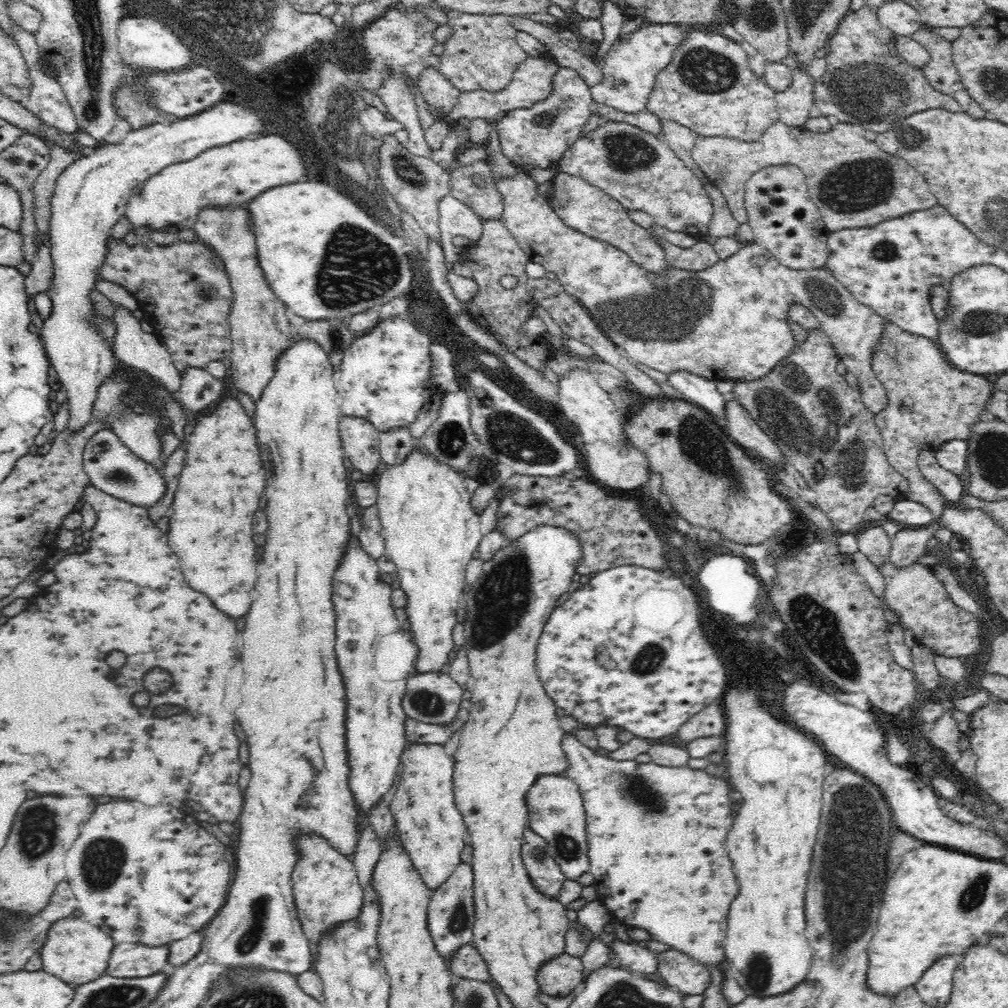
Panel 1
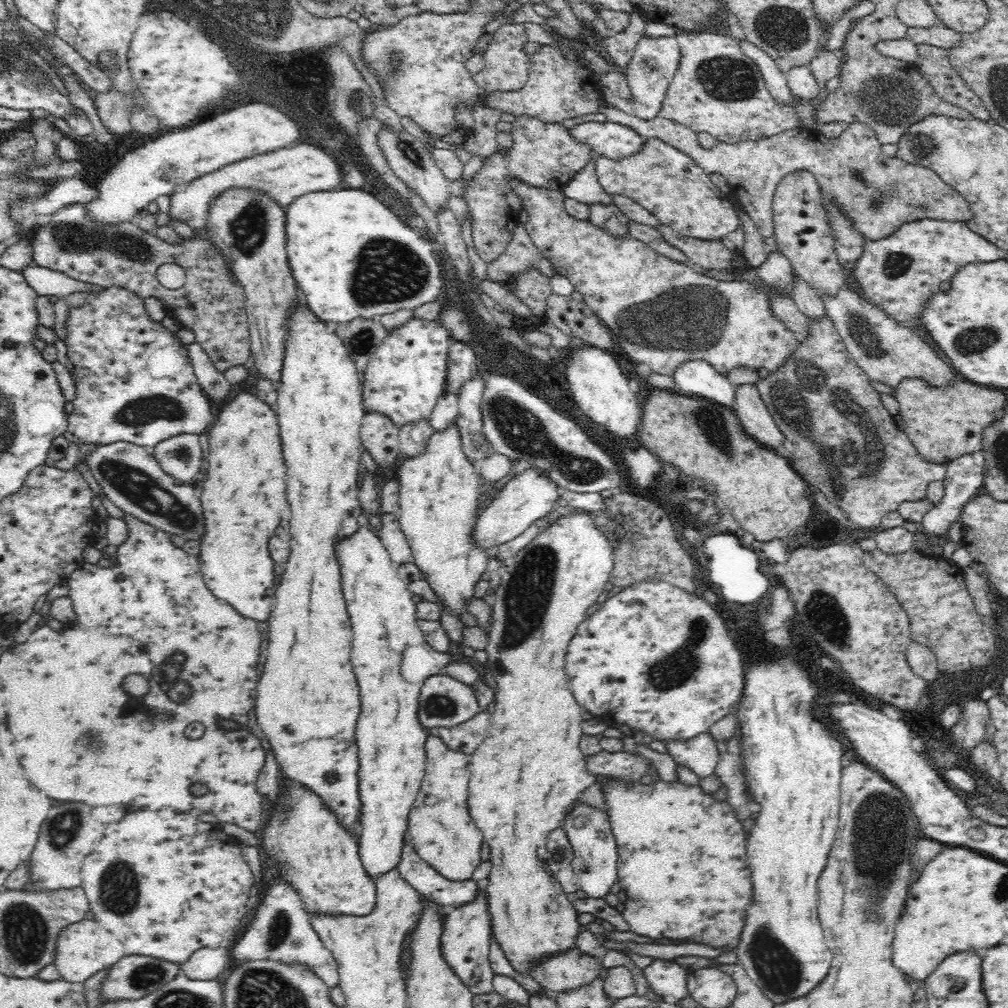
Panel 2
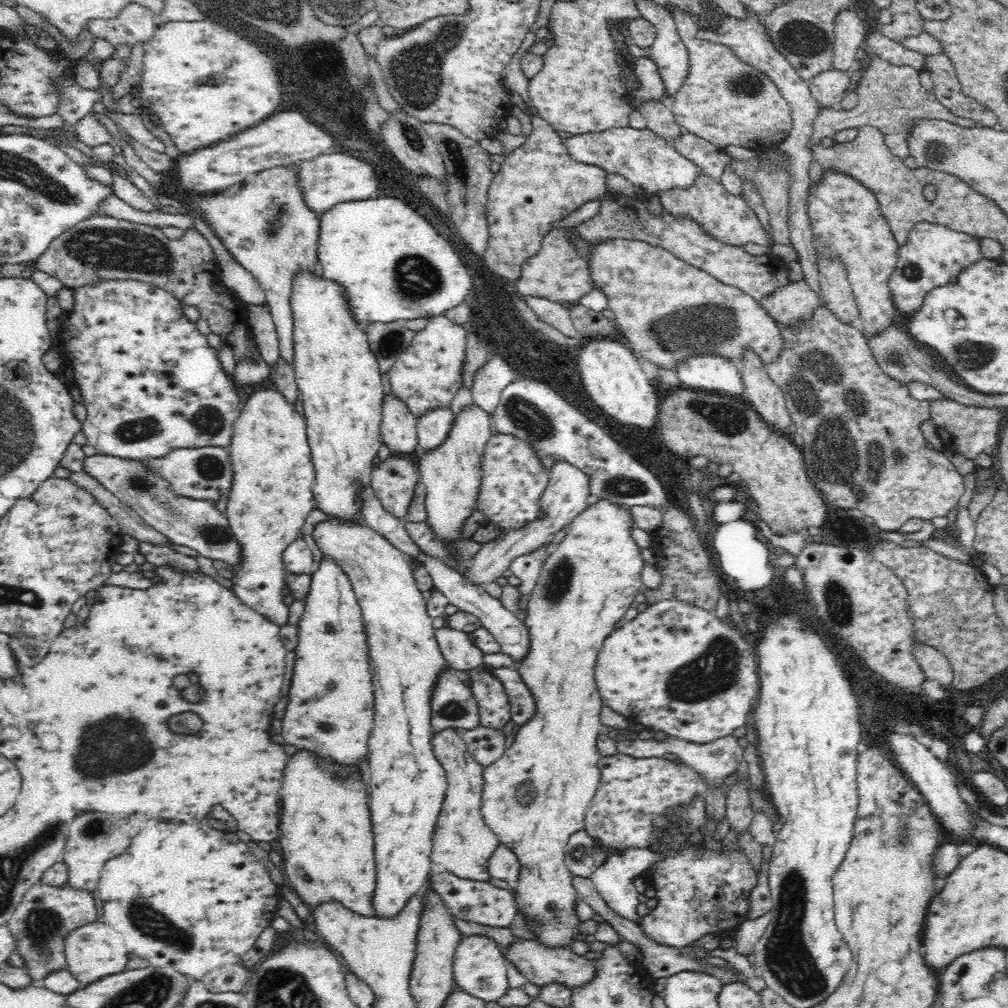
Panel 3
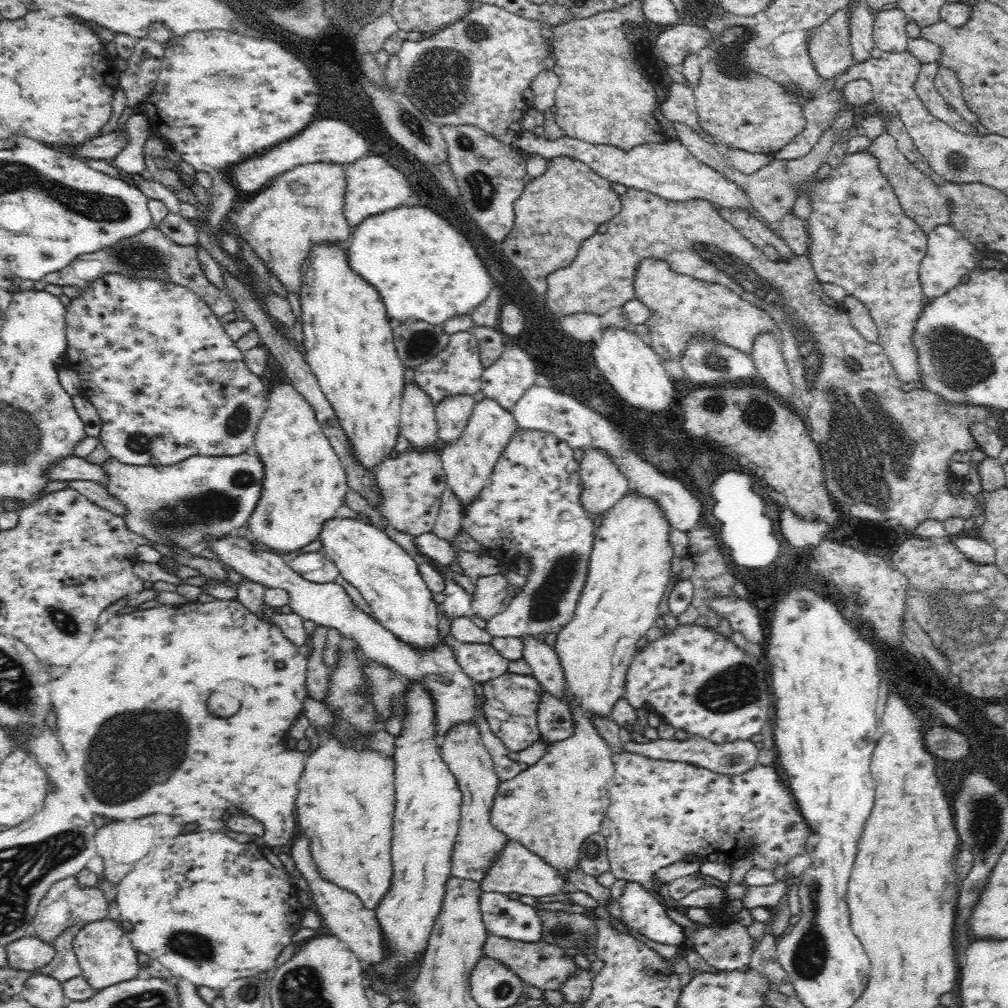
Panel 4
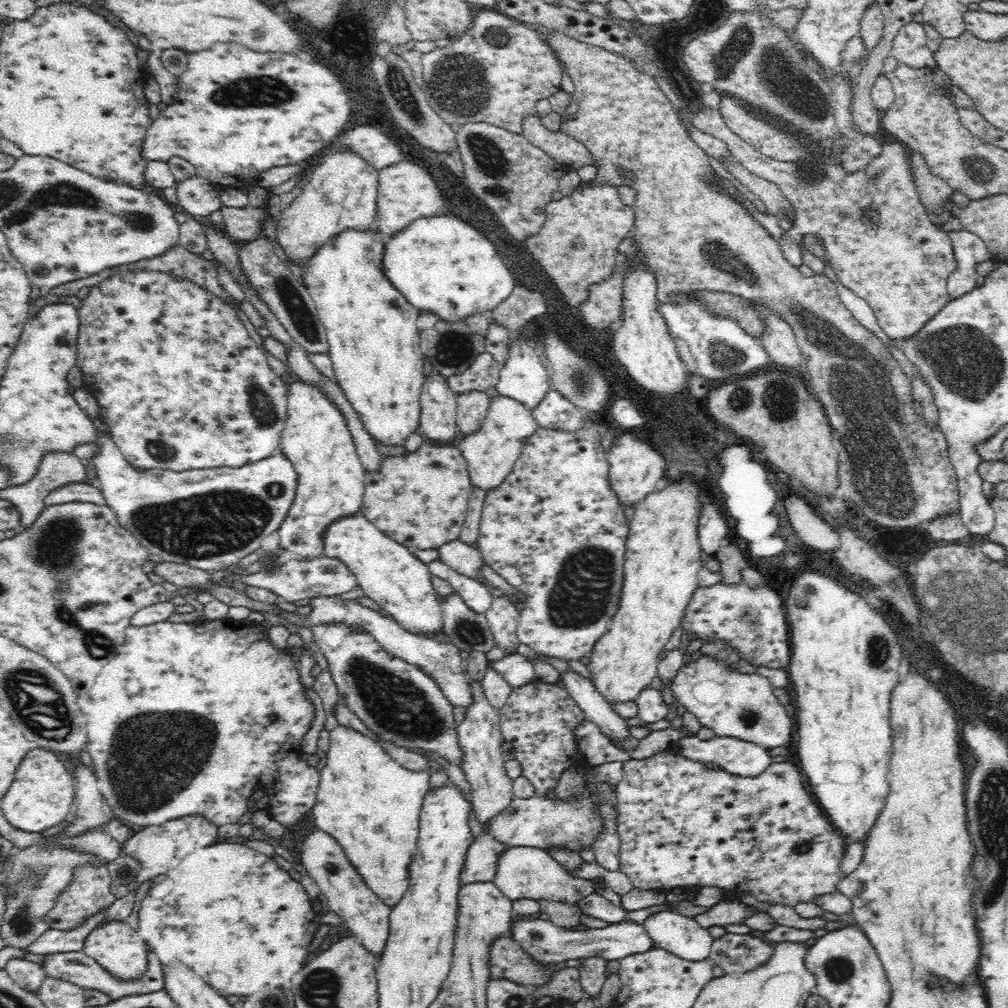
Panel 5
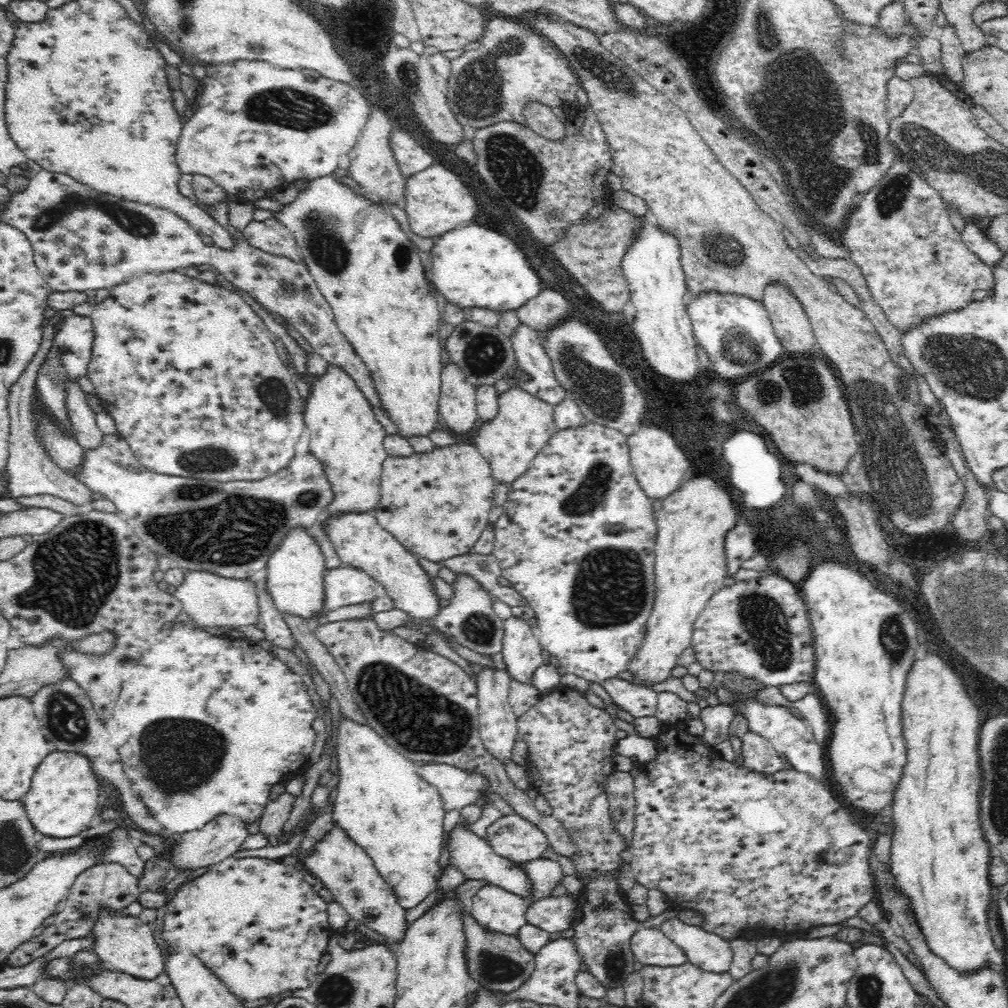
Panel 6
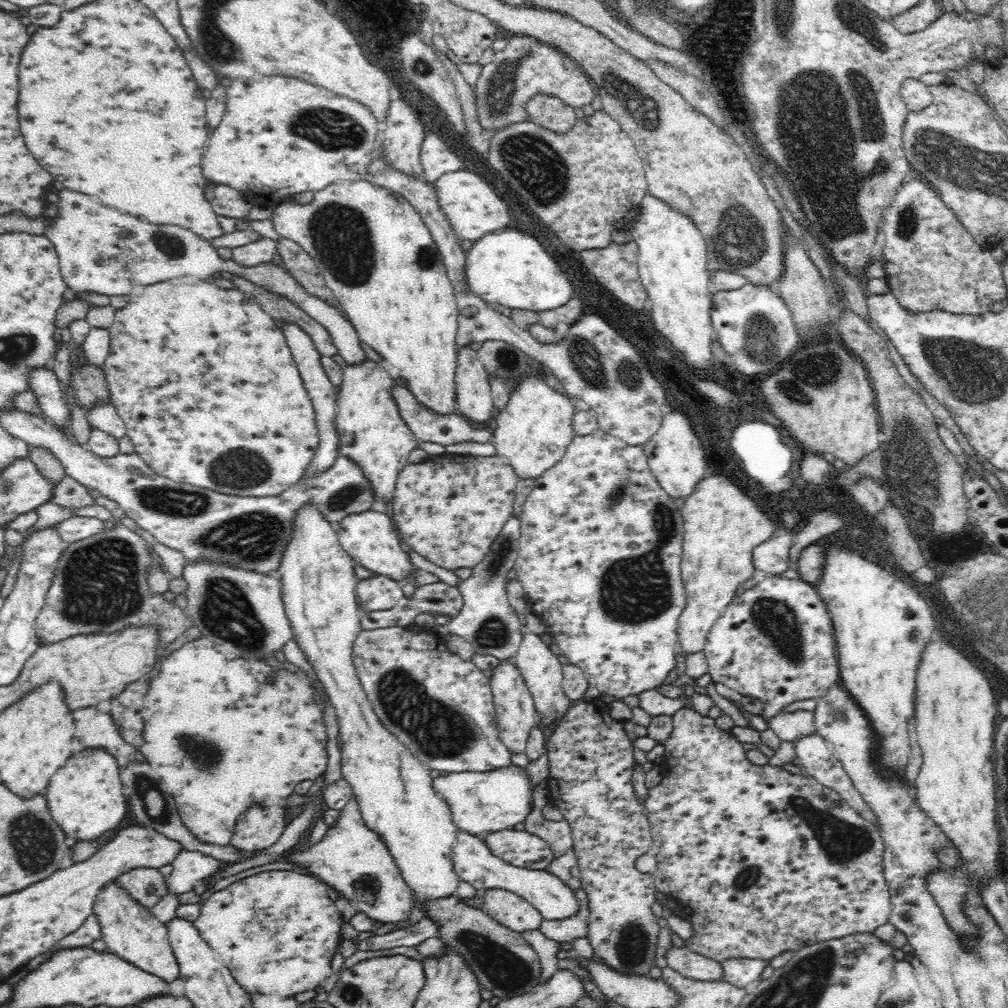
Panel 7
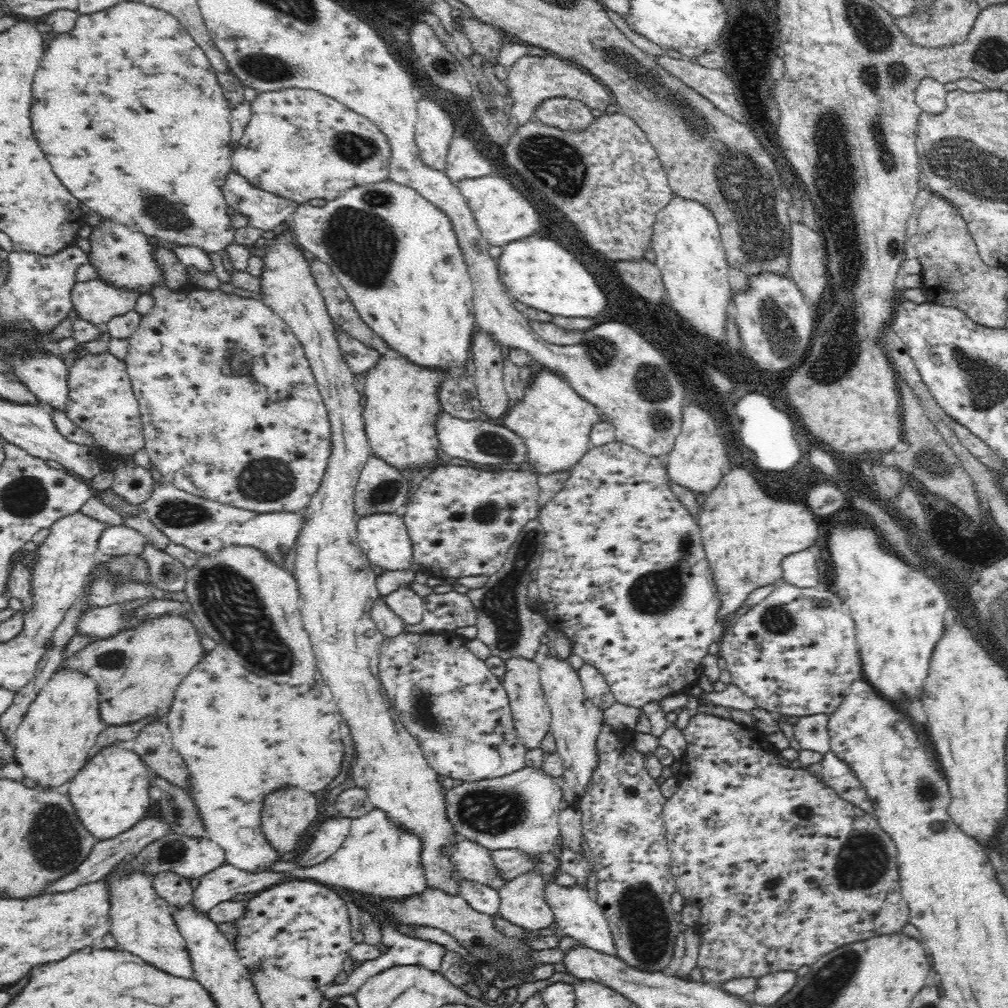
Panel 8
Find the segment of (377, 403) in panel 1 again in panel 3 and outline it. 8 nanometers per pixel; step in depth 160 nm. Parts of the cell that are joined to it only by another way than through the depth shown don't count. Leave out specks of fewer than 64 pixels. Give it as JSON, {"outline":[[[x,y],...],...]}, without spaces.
{"outline":[[[434,316],[428,320],[428,326],[424,330],[417,332],[414,339],[414,348],[408,354],[397,356],[397,361],[388,371],[390,382],[390,394],[394,394],[394,398],[401,399],[405,406],[409,408],[412,415],[423,415],[426,411],[434,408],[442,408],[449,406],[454,400],[456,393],[463,386],[463,366],[466,358],[467,330],[464,326],[456,324],[445,316]]]}

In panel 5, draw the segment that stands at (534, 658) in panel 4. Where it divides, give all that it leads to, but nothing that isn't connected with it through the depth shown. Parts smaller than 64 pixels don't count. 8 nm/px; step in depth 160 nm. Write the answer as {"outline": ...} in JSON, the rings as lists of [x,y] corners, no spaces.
{"outline":[[[576,671],[562,674],[562,684],[574,702],[582,708],[586,719],[598,725],[606,736],[614,740],[624,740],[629,736],[626,720],[612,708],[612,705],[596,691],[590,680]]]}

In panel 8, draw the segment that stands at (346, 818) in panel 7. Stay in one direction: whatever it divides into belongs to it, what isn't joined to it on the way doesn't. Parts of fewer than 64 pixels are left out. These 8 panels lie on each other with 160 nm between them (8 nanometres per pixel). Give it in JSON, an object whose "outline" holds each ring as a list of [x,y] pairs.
{"outline":[[[376,808],[364,816],[352,818],[350,834],[328,860],[316,866],[302,866],[300,860],[279,860],[272,869],[283,877],[296,876],[332,888],[346,888],[380,908],[385,901],[408,899],[430,887],[421,861],[424,847],[423,840],[415,832],[394,824],[381,808]]]}

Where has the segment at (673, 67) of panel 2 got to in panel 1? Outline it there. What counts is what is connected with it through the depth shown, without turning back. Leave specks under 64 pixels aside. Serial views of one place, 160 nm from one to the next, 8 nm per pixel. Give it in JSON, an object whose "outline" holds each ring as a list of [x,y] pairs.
{"outline":[[[652,22],[633,33],[622,33],[606,52],[603,81],[591,86],[595,103],[606,104],[628,114],[646,110],[658,73],[668,66],[674,51],[683,42],[685,34],[677,24],[660,24],[659,22]]]}

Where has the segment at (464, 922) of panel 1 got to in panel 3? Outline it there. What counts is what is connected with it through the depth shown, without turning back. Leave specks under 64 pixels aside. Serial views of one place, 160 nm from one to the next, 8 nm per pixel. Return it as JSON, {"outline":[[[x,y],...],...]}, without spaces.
{"outline":[[[465,936],[457,946],[453,960],[453,973],[458,988],[486,1002],[496,1002],[511,988],[508,980],[507,960],[499,944],[482,936]]]}

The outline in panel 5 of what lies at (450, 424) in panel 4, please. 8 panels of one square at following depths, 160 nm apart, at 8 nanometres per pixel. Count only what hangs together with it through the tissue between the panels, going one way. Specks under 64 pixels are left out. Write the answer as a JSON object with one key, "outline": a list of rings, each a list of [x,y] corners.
{"outline":[[[480,390],[462,393],[458,398],[457,423],[459,432],[465,435],[481,427],[492,398]]]}

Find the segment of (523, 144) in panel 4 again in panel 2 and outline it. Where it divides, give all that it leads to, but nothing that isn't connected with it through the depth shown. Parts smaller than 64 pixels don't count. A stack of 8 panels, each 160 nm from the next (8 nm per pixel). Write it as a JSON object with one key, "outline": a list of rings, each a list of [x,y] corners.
{"outline":[[[584,122],[572,127],[575,139],[588,145],[598,156],[609,158],[632,157],[644,150],[644,136],[633,128],[615,122]]]}

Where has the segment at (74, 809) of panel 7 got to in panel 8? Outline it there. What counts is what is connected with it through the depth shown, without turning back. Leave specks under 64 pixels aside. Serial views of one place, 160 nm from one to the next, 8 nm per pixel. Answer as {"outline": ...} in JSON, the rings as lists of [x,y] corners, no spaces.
{"outline":[[[112,744],[102,748],[98,756],[95,755],[73,775],[68,794],[79,819],[101,841],[129,831],[148,818],[150,807],[155,805],[149,794],[151,778],[150,768],[137,752]]]}

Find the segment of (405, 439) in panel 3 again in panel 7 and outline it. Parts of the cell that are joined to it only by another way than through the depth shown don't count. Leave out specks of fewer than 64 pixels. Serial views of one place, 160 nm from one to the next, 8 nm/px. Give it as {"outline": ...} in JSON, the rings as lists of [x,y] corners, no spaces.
{"outline":[[[459,347],[456,369],[456,413],[472,422],[486,422],[495,416],[492,376],[489,376],[477,350]]]}

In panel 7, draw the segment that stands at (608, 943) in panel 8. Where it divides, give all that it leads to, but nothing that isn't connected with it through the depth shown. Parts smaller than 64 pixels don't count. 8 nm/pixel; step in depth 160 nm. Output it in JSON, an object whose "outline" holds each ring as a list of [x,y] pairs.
{"outline":[[[459,831],[456,842],[452,847],[454,870],[464,882],[468,882],[483,893],[488,889],[504,888],[515,892],[533,904],[543,916],[550,921],[565,921],[579,915],[581,904],[576,898],[575,891],[560,878],[546,871],[528,870],[513,867],[504,860],[494,856],[487,844],[478,836]]]}

